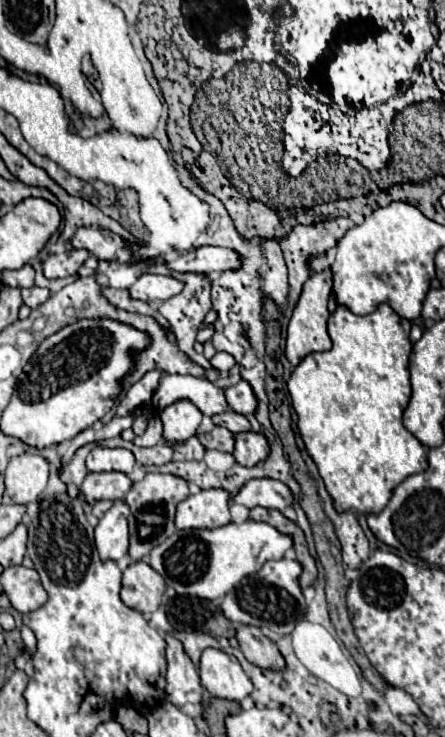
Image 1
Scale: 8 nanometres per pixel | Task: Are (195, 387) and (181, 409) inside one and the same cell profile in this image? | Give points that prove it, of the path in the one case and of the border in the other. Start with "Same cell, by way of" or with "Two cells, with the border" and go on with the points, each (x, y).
Two cells, with the border (158, 413), (176, 400), (186, 399), (193, 402), (198, 407), (198, 410), (202, 412), (203, 416)

